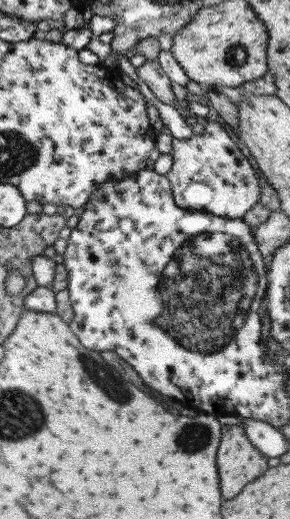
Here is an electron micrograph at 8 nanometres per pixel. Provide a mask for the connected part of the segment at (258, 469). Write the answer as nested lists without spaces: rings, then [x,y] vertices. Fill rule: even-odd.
[[[224,420],[218,449],[220,489],[226,499],[234,499],[246,483],[268,469],[266,457],[251,444],[241,425]]]

